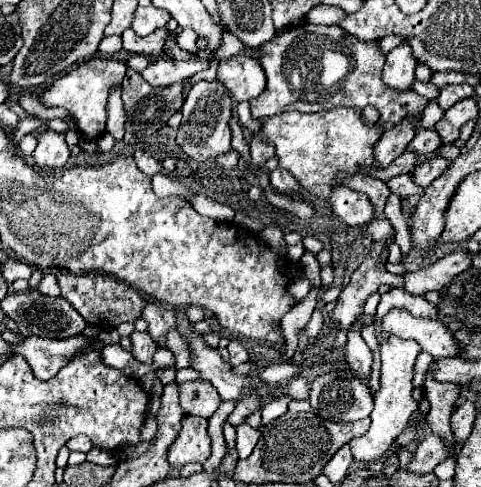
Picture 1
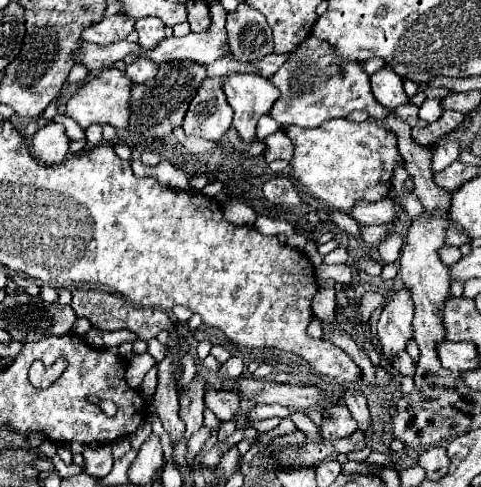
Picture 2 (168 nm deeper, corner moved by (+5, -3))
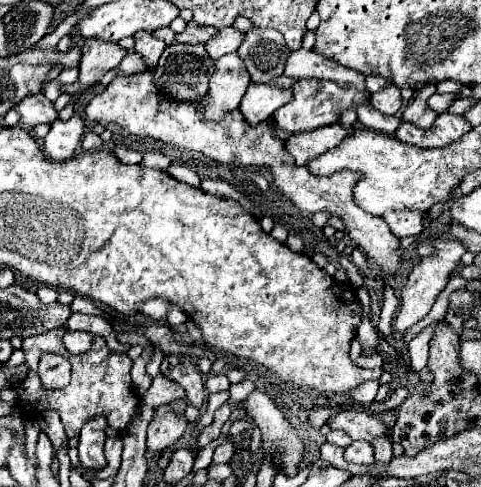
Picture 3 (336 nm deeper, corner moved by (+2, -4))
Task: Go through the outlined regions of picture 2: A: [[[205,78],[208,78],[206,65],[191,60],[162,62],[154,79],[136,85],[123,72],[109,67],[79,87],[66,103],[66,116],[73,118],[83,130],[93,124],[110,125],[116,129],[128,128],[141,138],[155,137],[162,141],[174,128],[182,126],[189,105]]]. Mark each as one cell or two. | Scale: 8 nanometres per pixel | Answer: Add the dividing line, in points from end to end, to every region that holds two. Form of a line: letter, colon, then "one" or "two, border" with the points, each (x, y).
A: two, border (133, 84), (130, 90), (128, 127)

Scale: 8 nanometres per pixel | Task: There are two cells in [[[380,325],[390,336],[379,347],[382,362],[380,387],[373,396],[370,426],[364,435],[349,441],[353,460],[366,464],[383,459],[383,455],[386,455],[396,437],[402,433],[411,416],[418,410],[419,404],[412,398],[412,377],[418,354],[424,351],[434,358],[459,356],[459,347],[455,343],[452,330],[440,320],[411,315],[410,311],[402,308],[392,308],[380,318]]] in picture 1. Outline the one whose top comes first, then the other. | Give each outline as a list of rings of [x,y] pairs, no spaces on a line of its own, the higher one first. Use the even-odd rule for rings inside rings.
[[[392,308],[380,318],[380,325],[390,336],[416,341],[421,351],[434,358],[459,356],[452,330],[440,320],[411,315],[410,311],[402,308]]]
[[[389,336],[380,345],[380,387],[373,396],[373,408],[370,413],[370,426],[366,433],[349,441],[353,460],[369,464],[372,461],[383,459],[396,437],[402,433],[411,416],[418,410],[418,403],[412,398],[412,377],[414,363],[421,353],[421,348],[416,341],[396,336]]]

